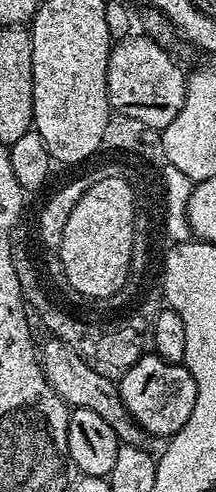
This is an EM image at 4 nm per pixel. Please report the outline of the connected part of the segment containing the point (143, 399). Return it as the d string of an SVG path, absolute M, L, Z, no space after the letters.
M147 352L118 382L118 391L124 400L124 408L134 417L134 421L146 431L161 440L180 432L196 408L196 380L192 380L189 368L177 362L165 362L153 352Z

